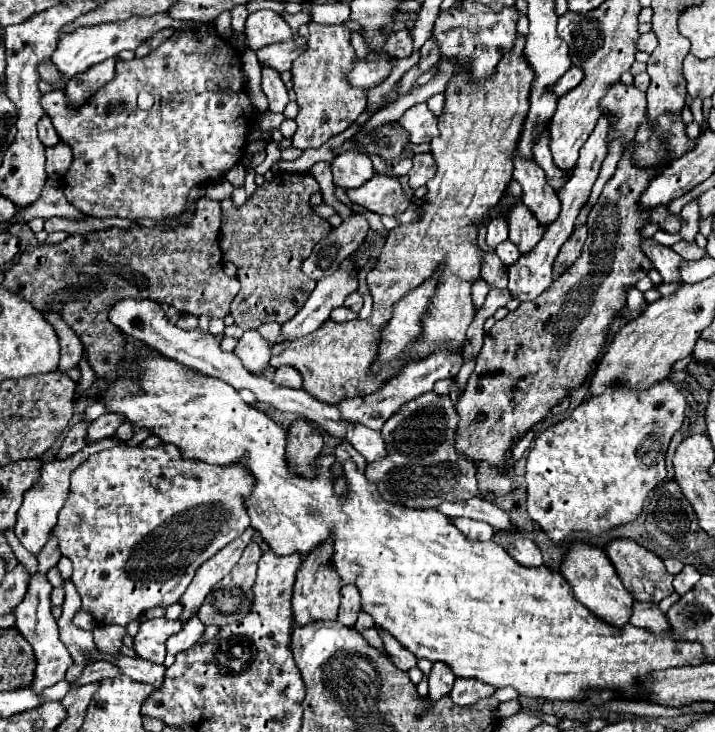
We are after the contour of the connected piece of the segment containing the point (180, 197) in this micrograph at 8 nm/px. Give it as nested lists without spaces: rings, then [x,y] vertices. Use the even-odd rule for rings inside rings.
[[[195,22],[195,30],[193,32],[175,32],[169,40],[165,40],[159,48],[155,48],[151,54],[143,56],[143,58],[133,58],[133,60],[117,60],[117,70],[115,70],[115,78],[105,84],[101,90],[97,90],[97,94],[81,108],[81,110],[69,110],[67,102],[65,102],[65,94],[63,90],[53,90],[49,94],[41,96],[41,106],[45,110],[47,116],[51,116],[53,126],[59,134],[59,138],[69,144],[73,148],[73,164],[67,172],[67,176],[63,178],[63,192],[67,196],[67,200],[81,210],[87,216],[95,216],[95,218],[109,218],[109,216],[119,216],[119,218],[129,218],[129,220],[139,220],[139,218],[153,218],[153,220],[161,220],[161,218],[169,218],[173,214],[179,214],[187,202],[187,194],[193,186],[201,184],[203,180],[219,180],[225,176],[227,170],[231,170],[243,156],[245,144],[247,144],[247,130],[249,124],[253,126],[255,122],[255,108],[249,100],[247,94],[247,86],[245,86],[245,76],[243,76],[243,62],[237,50],[231,48],[231,44],[227,40],[223,40],[215,26],[197,26]],[[139,92],[149,92],[153,94],[153,106],[151,108],[139,108],[137,104],[137,96]]]

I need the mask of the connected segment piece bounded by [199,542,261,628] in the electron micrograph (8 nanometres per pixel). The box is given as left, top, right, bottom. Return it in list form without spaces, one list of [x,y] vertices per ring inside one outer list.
[[[251,542],[241,560],[235,564],[235,568],[219,582],[213,586],[213,590],[209,592],[209,598],[205,598],[205,606],[201,606],[199,610],[199,618],[205,626],[209,624],[215,624],[219,628],[235,622],[235,620],[241,620],[249,610],[251,610],[251,604],[253,604],[253,582],[255,582],[255,572],[257,572],[257,562],[261,558],[261,550],[255,542]]]

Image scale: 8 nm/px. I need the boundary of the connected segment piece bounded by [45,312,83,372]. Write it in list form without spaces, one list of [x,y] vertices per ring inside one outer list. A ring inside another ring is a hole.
[[[47,312],[45,314],[47,322],[55,328],[59,342],[61,342],[61,362],[59,362],[59,370],[65,372],[69,368],[75,368],[83,356],[83,344],[77,338],[77,334],[73,334],[73,330],[65,324],[65,320],[61,320],[61,314],[57,312]]]

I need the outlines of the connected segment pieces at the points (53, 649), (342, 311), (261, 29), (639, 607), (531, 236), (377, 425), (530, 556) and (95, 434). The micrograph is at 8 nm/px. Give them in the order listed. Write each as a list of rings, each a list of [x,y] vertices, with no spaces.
[[[49,538],[49,542],[45,544],[45,550],[41,550],[41,554],[37,554],[39,560],[39,572],[31,578],[29,582],[29,590],[25,600],[17,606],[15,614],[17,614],[17,630],[23,634],[23,638],[33,646],[35,652],[35,660],[37,660],[37,668],[35,668],[35,678],[29,684],[29,690],[35,692],[37,696],[43,694],[45,688],[57,684],[59,680],[65,678],[65,670],[73,664],[73,658],[69,654],[69,650],[65,648],[65,644],[59,640],[59,630],[55,624],[55,618],[51,616],[51,602],[49,602],[49,594],[53,590],[53,586],[47,582],[47,570],[51,566],[55,566],[61,558],[61,552],[57,550],[57,540]]]
[[[341,306],[336,308],[331,312],[330,319],[335,322],[345,322],[356,319],[358,317],[357,313],[352,312],[348,308]]]
[[[259,10],[259,12],[249,14],[245,36],[247,36],[247,48],[259,50],[263,46],[289,40],[293,36],[293,30],[281,18],[281,14],[273,10]]]
[[[635,602],[631,624],[637,626],[637,628],[645,628],[653,634],[663,634],[663,632],[669,630],[669,622],[667,622],[665,614],[653,602],[647,602],[647,604],[645,602]]]
[[[523,204],[509,208],[507,222],[509,222],[509,240],[519,248],[521,254],[533,250],[533,246],[537,246],[537,242],[545,234],[545,228],[537,222],[537,218],[533,218],[529,208]]]
[[[437,350],[437,352],[433,352],[429,358],[425,358],[425,360],[421,360],[421,362],[409,364],[397,378],[389,380],[379,392],[367,394],[367,396],[357,396],[357,398],[339,402],[337,408],[341,410],[341,414],[343,414],[345,420],[361,422],[361,424],[365,424],[367,428],[381,430],[383,422],[387,422],[403,404],[407,404],[409,400],[413,400],[413,398],[417,398],[417,396],[421,396],[421,394],[425,394],[425,392],[431,392],[431,390],[433,390],[433,384],[435,384],[437,380],[455,378],[455,374],[459,372],[461,364],[463,364],[461,354],[449,354],[449,350]]]
[[[519,538],[519,540],[515,540],[515,542],[509,546],[507,552],[509,552],[511,558],[513,558],[515,562],[519,562],[521,566],[535,568],[535,566],[541,566],[541,564],[543,564],[543,558],[541,558],[541,552],[539,552],[537,544],[535,544],[533,540],[529,540],[529,538]]]
[[[103,414],[99,416],[97,420],[93,420],[87,428],[87,434],[85,434],[85,442],[87,444],[93,444],[97,440],[103,440],[103,438],[111,438],[115,434],[115,430],[123,424],[123,418],[121,414]]]

